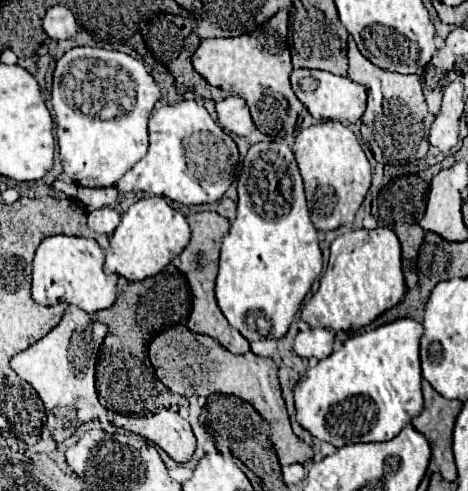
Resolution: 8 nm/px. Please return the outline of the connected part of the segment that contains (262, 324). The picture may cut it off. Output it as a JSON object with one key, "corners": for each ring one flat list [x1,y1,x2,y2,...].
{"corners":[[256,143,248,149,238,177,238,213,222,241,220,271,216,277,216,301,228,319,248,341,262,337,284,337,312,283,322,273,322,251,304,197,302,177,294,153,284,143]]}

